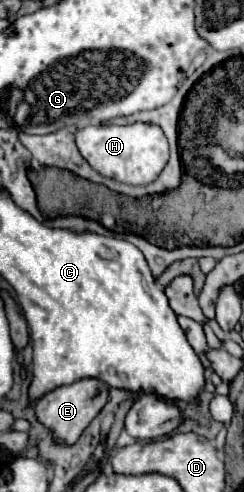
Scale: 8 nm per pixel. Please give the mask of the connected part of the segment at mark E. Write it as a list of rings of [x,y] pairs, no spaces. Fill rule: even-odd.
[[[80,379],[72,385],[58,387],[58,391],[52,391],[50,395],[44,395],[36,403],[36,419],[52,433],[54,443],[58,445],[74,445],[82,431],[90,425],[90,421],[104,409],[104,405],[110,399],[110,387],[104,381],[98,379]]]

